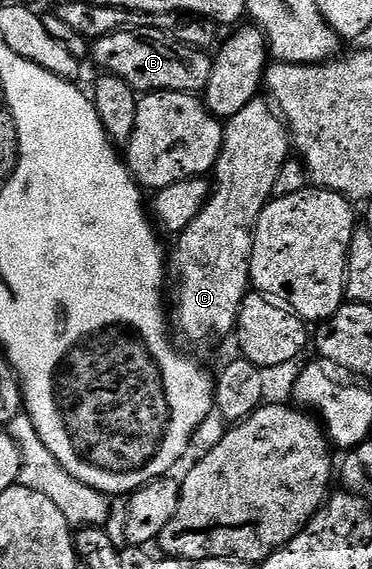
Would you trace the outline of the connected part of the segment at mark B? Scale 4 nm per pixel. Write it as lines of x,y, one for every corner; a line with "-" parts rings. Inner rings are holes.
127,27
124,31
115,31
95,40
90,47
90,59
101,67
101,72
116,75
137,93
203,93
208,90
213,56
207,50
192,47
167,31
153,27

